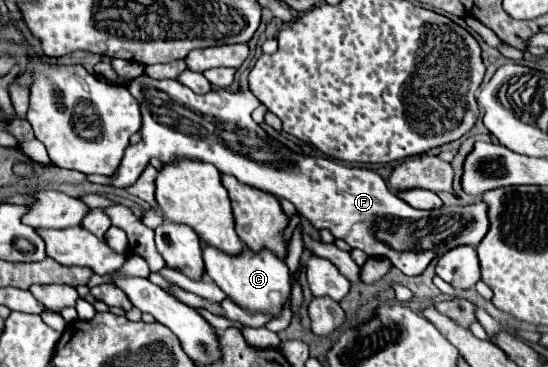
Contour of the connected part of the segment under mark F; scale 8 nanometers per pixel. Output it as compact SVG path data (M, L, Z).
M146 72L132 78L126 88L138 100L142 110L142 128L140 128L140 142L126 148L122 158L122 166L118 170L118 178L112 182L118 188L130 186L146 168L150 158L158 158L164 164L172 164L178 158L192 158L200 162L214 164L222 174L232 174L238 182L248 184L252 188L264 190L276 198L284 198L292 202L300 216L308 218L314 228L328 228L334 238L342 238L352 248L364 250L368 256L384 256L390 258L392 264L402 270L406 276L422 274L428 264L438 258L442 252L458 246L458 244L472 244L478 246L488 232L488 216L486 204L470 204L470 206L442 206L434 210L416 210L406 204L400 196L396 196L380 174L372 170L356 170L344 164L338 164L330 158L322 156L304 156L292 152L288 146L272 140L254 120L252 110L260 106L258 98L250 92L222 92L210 90L206 94L194 94L190 88L182 86L178 80L156 80L150 78Z

